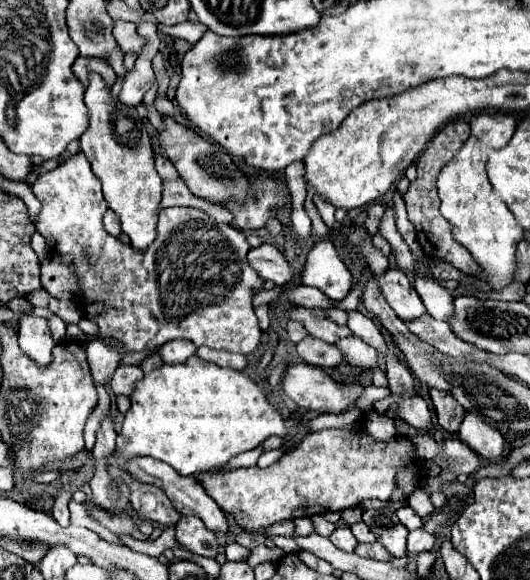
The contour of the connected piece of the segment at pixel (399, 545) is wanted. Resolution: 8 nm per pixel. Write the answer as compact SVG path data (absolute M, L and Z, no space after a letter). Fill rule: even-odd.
M367 509L363 511L363 521L369 525L377 541L393 555L405 557L407 555L407 529L401 525L397 515L389 509Z

